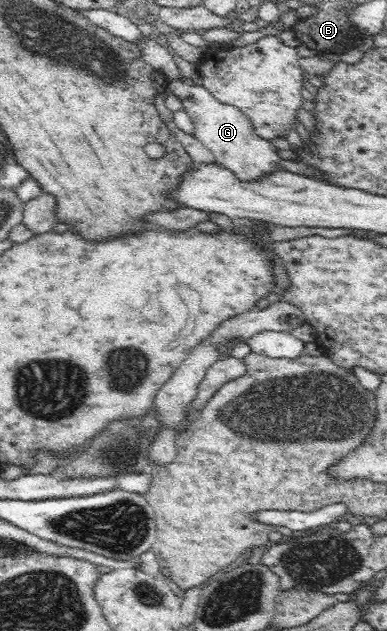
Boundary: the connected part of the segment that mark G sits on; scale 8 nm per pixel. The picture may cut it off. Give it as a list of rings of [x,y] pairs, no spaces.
[[[169,79],[166,93],[179,98],[186,114],[193,122],[195,138],[211,151],[214,162],[230,170],[239,181],[260,180],[265,175],[274,173],[279,168],[281,156],[269,139],[260,138],[254,133],[249,121],[241,115],[241,110],[219,102],[201,86],[187,85],[181,79]]]

